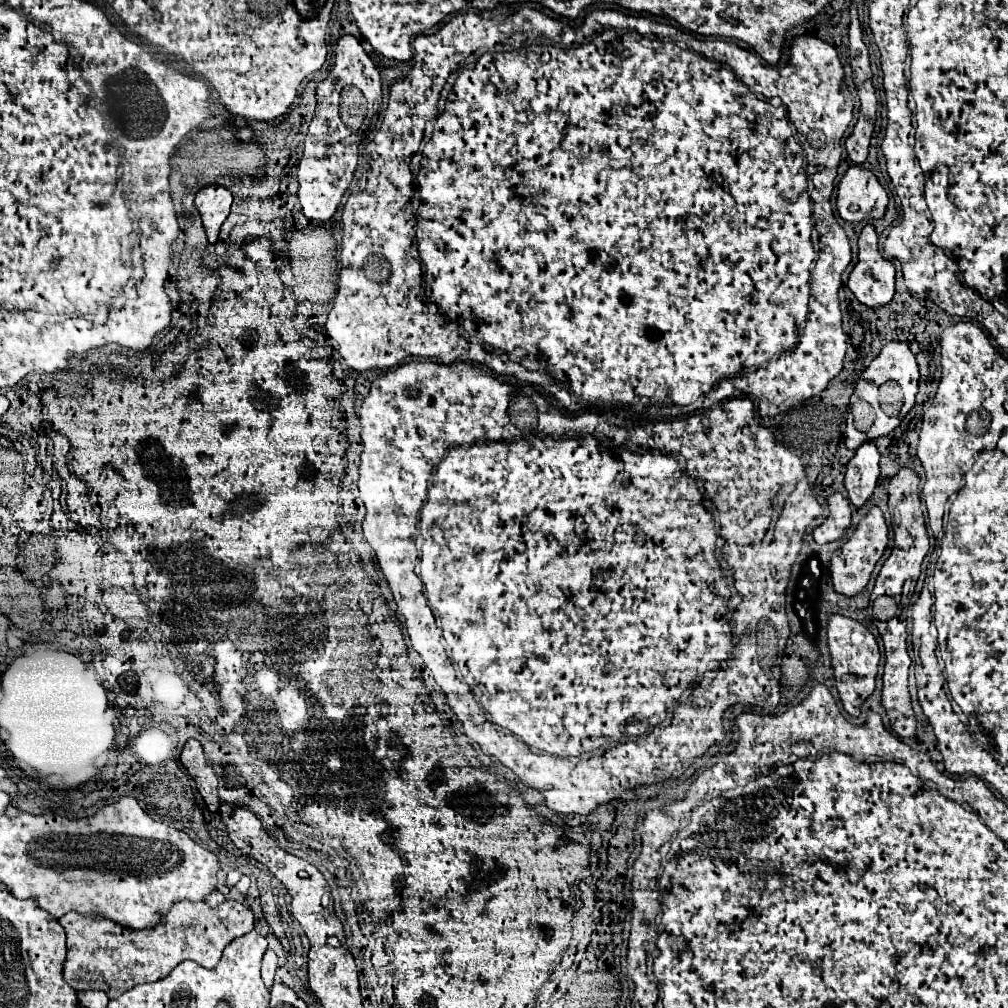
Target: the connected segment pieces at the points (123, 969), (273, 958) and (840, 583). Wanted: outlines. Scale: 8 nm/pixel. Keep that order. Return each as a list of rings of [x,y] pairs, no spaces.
[[[225,901],[219,907],[209,907],[207,903],[177,903],[177,907],[171,907],[167,913],[167,919],[159,927],[153,927],[149,931],[131,931],[127,927],[119,927],[117,923],[111,923],[101,917],[89,917],[89,915],[79,915],[79,913],[67,913],[59,919],[67,933],[67,957],[63,963],[63,979],[75,989],[75,991],[85,991],[85,989],[99,989],[109,995],[109,999],[115,999],[129,991],[131,987],[139,983],[151,983],[163,979],[175,965],[179,965],[185,959],[193,959],[199,965],[213,969],[223,953],[223,947],[239,937],[245,935],[247,931],[253,929],[253,913],[249,907],[237,903],[237,901]]]
[[[267,949],[261,961],[261,975],[267,987],[273,985],[273,977],[275,977],[275,969],[277,969],[277,955],[273,949]]]
[[[869,505],[867,513],[859,519],[853,535],[849,539],[845,539],[845,545],[839,551],[835,551],[831,557],[831,579],[833,579],[835,591],[839,591],[847,597],[861,593],[861,589],[867,585],[867,581],[871,577],[875,563],[883,555],[887,541],[889,541],[887,539],[887,523],[885,523],[883,511],[877,505]]]

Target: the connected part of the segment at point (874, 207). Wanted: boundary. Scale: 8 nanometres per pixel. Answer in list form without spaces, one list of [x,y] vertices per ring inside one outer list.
[[[851,165],[837,189],[837,211],[845,221],[857,223],[883,217],[889,199],[883,185],[869,169]]]

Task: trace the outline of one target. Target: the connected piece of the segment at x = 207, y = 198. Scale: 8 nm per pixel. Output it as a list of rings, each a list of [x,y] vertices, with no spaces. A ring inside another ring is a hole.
[[[207,185],[197,191],[195,207],[203,219],[203,227],[205,227],[209,243],[217,241],[219,227],[229,215],[231,201],[233,201],[231,193],[221,185]]]

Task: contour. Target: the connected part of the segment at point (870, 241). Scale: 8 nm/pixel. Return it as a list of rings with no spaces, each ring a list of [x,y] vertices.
[[[865,225],[859,235],[859,261],[849,275],[847,287],[867,307],[879,307],[893,299],[895,265],[879,253],[873,225]]]

